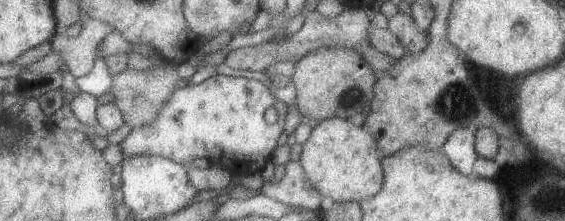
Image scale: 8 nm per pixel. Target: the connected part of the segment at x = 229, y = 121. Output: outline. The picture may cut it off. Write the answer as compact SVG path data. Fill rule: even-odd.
M217 76L210 78L207 82L200 84L198 86L190 86L187 85L185 88L180 88L177 92L174 92L174 96L170 98L170 103L162 112L160 112L160 116L158 116L158 120L156 122L152 122L152 124L148 124L147 126L142 126L142 128L134 129L134 132L126 138L126 141L121 144L124 157L132 158L132 156L158 156L158 157L166 157L170 158L170 160L174 160L180 162L181 164L193 166L198 162L204 163L213 163L220 164L222 167L231 169L234 174L237 175L253 175L255 172L263 172L268 164L272 161L274 152L280 146L280 138L282 138L282 134L284 131L287 132L287 120L290 114L290 107L286 102L282 102L279 98L276 98L274 94L272 94L272 90L268 88L268 86L264 86L262 82L253 81L249 79L228 79L222 76ZM274 106L275 109L279 112L279 121L275 124L270 124L268 122L268 108L272 108Z

